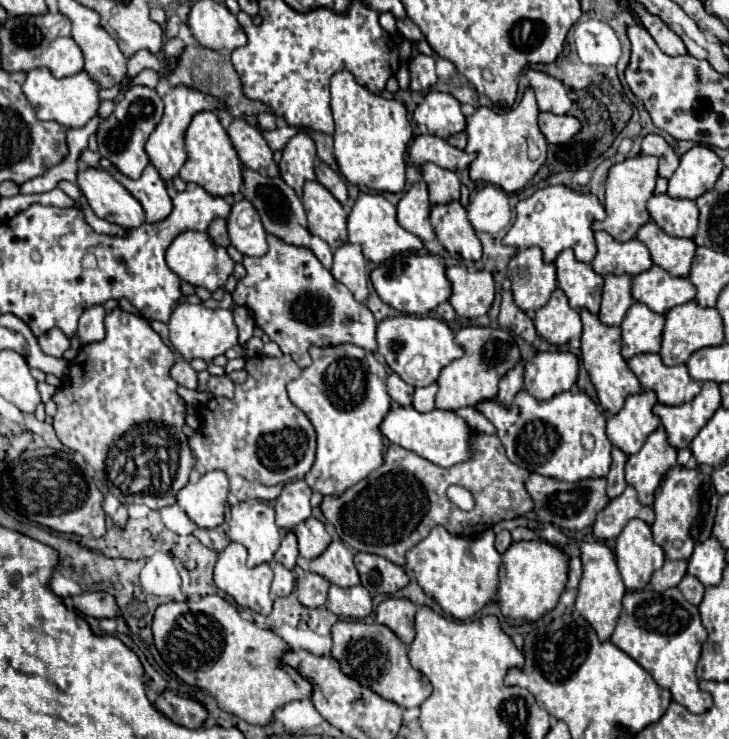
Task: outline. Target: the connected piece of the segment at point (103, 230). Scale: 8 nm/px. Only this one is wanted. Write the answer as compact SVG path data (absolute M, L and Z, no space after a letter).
M79 198L79 200L77 200L77 204L79 204L79 208L81 208L83 216L85 216L85 222L87 222L95 232L99 232L99 234L125 234L125 230L123 230L123 228L119 228L117 224L109 224L107 220L97 218L97 216L95 216L95 212L87 206L87 202L85 202L83 198Z

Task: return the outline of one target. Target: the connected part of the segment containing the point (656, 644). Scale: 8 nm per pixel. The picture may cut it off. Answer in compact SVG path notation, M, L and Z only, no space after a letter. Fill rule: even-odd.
M677 588L665 592L629 592L623 598L623 612L611 642L639 662L653 680L671 690L673 700L685 706L693 714L703 714L713 708L713 698L699 688L695 666L701 656L701 646L707 640L707 632L701 624L697 606L689 604Z

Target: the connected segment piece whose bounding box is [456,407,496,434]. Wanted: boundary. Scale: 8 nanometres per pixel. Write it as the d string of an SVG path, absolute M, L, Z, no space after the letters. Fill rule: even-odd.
M473 407L461 408L456 411L475 431L481 431L486 434L496 433L494 425Z

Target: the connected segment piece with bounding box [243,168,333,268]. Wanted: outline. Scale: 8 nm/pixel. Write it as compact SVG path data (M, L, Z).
M243 168L243 186L245 186L245 198L257 208L257 212L261 214L265 232L295 244L295 246L307 246L309 250L313 250L313 254L319 258L319 262L325 268L331 268L333 264L333 250L317 236L313 236L307 230L307 222L305 222L305 210L301 206L301 200L297 198L297 194L293 192L293 188L289 188L281 178L265 178L259 172L253 172L249 168Z

